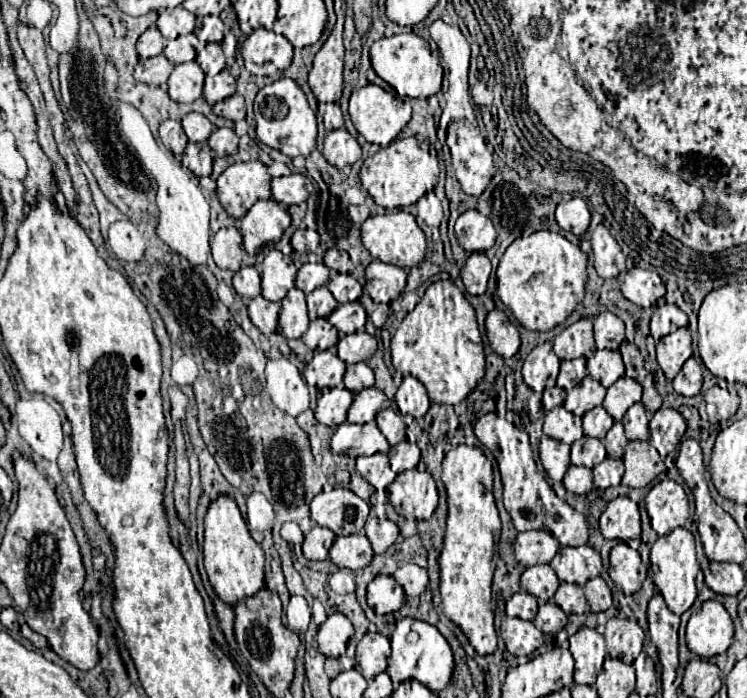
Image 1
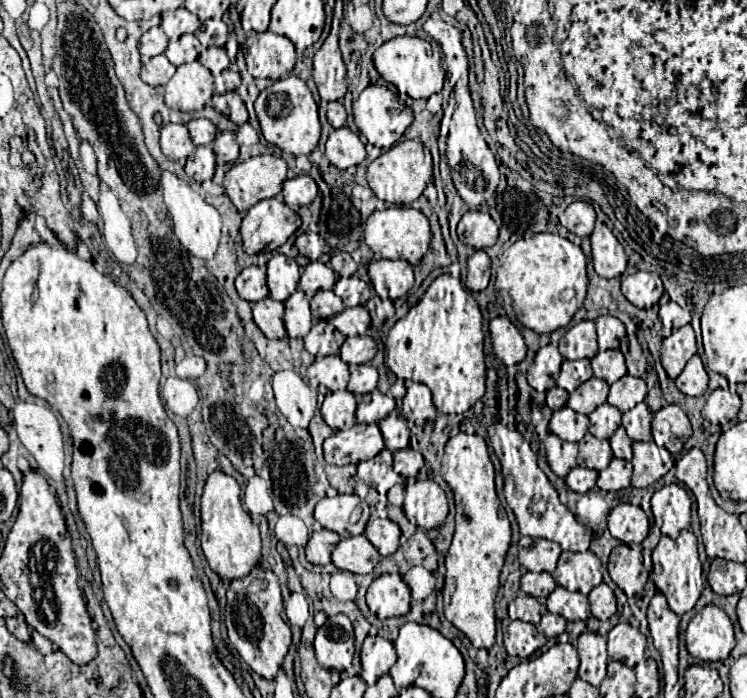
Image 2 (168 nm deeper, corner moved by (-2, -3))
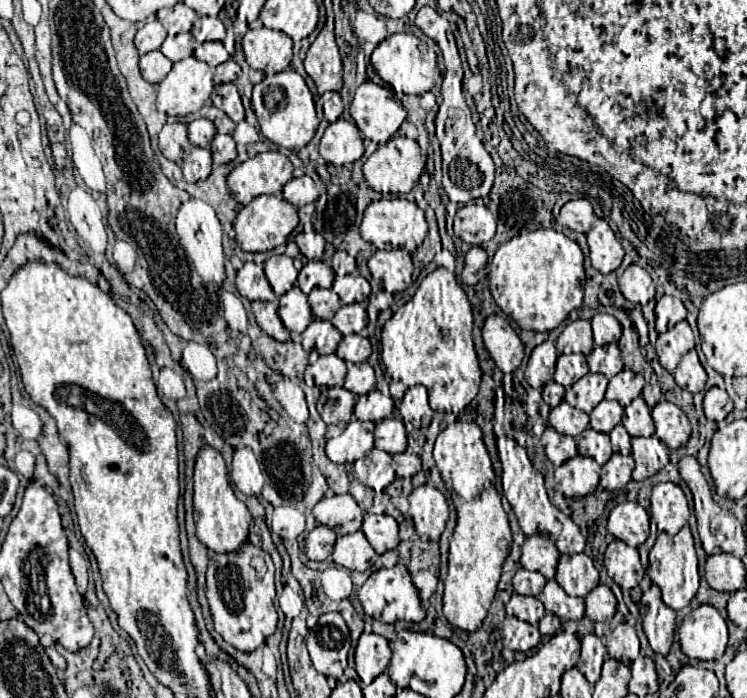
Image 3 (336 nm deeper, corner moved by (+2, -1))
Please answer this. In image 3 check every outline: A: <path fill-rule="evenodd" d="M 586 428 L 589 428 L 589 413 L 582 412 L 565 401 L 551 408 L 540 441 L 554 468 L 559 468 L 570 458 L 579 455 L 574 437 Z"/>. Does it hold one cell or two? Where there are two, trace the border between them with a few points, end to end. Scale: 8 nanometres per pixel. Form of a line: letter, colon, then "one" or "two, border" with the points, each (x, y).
A: two, border (547, 425), (549, 424), (560, 433), (573, 437)

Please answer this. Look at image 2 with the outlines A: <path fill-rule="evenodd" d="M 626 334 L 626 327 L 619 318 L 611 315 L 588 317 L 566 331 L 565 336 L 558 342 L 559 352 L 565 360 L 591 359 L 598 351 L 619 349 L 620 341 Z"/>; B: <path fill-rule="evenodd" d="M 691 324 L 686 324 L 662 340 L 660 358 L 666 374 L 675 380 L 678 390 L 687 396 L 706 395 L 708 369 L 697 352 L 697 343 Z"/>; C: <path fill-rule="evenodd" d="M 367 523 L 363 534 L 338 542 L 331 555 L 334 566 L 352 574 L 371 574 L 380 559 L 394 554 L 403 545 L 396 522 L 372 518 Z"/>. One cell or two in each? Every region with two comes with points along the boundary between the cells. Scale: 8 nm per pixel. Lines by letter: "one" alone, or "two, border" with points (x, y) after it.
A: two, border (594, 318), (596, 341), (599, 350)
B: two, border (695, 353), (685, 363), (675, 379)
C: two, border (364, 533), (373, 546), (381, 558)

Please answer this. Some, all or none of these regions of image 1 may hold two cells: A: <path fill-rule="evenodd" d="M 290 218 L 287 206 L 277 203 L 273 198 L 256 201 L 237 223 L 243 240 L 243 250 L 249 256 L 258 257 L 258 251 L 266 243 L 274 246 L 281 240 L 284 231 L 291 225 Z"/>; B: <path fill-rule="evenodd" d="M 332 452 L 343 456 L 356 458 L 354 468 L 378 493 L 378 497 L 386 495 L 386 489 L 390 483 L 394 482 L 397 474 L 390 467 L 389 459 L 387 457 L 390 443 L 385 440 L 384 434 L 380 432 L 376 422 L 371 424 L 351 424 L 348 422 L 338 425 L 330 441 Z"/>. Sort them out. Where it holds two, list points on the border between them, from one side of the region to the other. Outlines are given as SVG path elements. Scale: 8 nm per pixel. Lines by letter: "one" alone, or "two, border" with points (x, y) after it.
A: one
B: two, border (386, 454), (384, 452), (374, 452), (356, 458)

